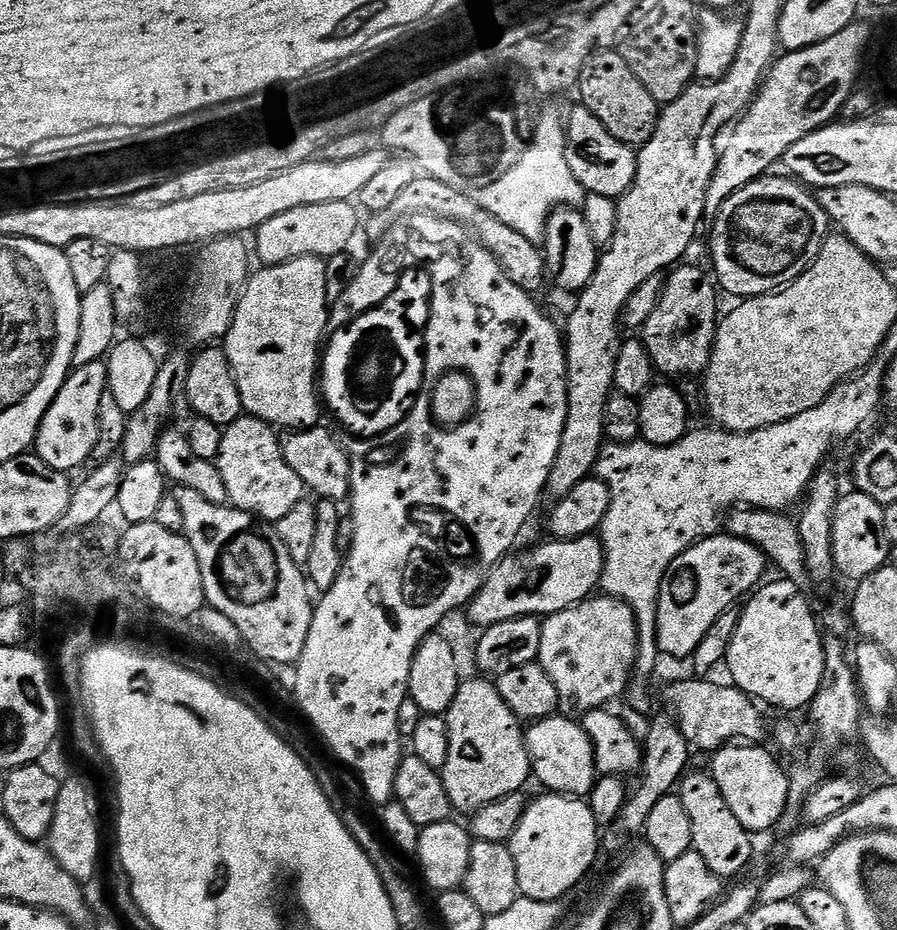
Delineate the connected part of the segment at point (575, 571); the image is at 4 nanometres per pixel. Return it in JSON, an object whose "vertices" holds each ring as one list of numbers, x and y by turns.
{"vertices":[[595,535,573,540,549,539,547,543,538,545,533,552,526,553,524,557,516,556,517,554,505,556,489,571,492,572,489,576,483,577,480,589,466,605,470,623,477,624,477,629,483,630,498,622,510,622,514,618,523,616,547,618,584,603,599,589,600,575,604,569,604,547,600,545,600,541]]}

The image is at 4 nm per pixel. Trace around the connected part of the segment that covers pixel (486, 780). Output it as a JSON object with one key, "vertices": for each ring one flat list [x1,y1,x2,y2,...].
{"vertices":[[488,678,479,679,465,679,461,683,458,694,454,694,454,702,446,713,450,734,450,758,446,758,442,775,446,794,450,794,450,802,457,813,471,814,490,802,498,802,510,794,521,791,525,787,523,784,532,776,532,763,528,757,528,748,524,744,526,732,521,721,517,720,510,706,506,706,495,683]]}

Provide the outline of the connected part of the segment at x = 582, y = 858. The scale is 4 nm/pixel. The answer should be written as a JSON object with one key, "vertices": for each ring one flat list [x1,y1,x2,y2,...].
{"vertices":[[559,794,543,795,525,807,510,847,518,870,520,896,563,901,564,895,591,870,596,851,602,848,602,836,588,802]]}

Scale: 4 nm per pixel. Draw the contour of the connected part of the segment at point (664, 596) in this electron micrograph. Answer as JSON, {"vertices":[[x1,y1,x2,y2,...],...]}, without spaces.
{"vertices":[[727,534,697,540,693,548,674,558,664,575,656,607,656,640,661,653,676,660,691,658,718,617,729,611,735,600,743,601,765,579,764,564,766,557,759,548]]}

